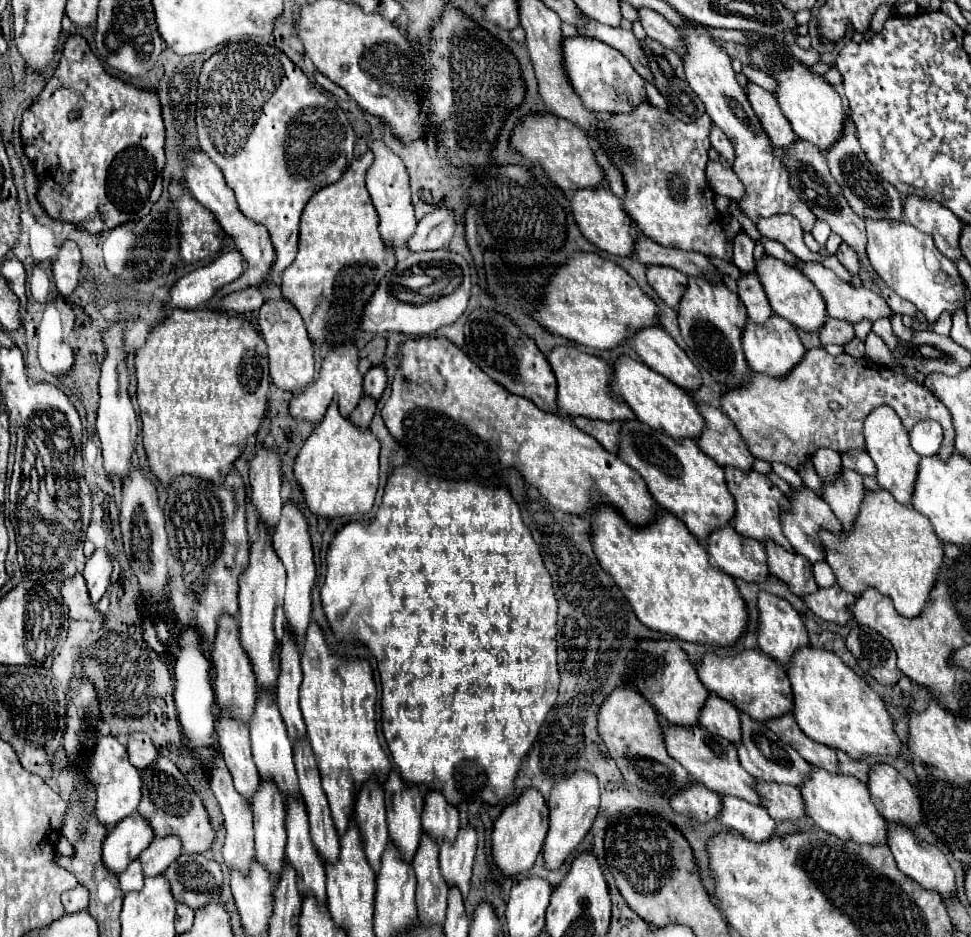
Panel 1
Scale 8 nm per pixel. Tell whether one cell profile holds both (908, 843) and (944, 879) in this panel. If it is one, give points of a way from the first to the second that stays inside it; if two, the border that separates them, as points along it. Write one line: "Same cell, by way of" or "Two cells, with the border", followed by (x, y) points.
Same cell, by way of (934, 870)

